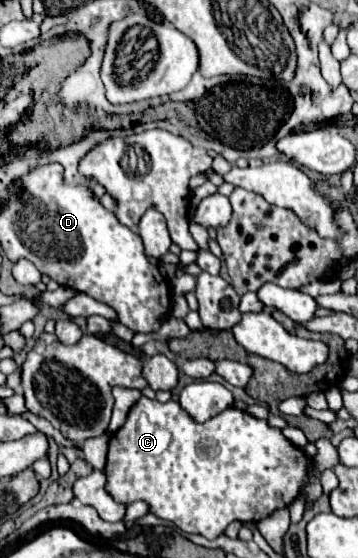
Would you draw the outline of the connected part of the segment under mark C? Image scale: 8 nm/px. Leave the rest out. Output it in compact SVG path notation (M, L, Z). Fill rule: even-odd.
M141 396L131 408L125 426L109 440L103 474L107 478L105 490L115 502L129 506L137 500L143 500L149 506L149 512L157 518L173 522L183 532L201 534L209 540L215 540L235 520L261 522L275 510L289 506L309 484L311 464L313 458L291 444L281 430L269 426L267 420L251 416L249 412L229 408L207 422L197 424L185 414L185 410L181 410L179 402L169 400L167 404L161 404Z

